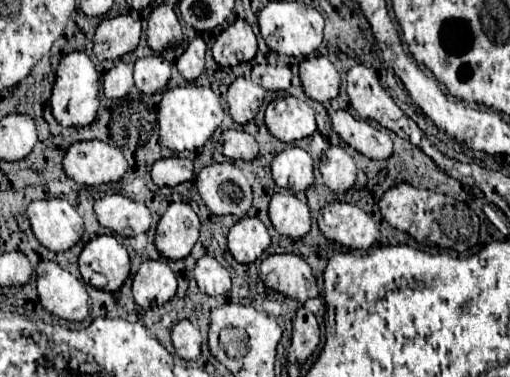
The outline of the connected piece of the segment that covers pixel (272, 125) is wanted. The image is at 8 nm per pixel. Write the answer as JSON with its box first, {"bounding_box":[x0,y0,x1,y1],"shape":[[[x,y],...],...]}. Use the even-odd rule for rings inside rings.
{"bounding_box":[265,95,317,143],"shape":[[[291,95],[277,97],[267,105],[265,125],[269,133],[283,143],[293,143],[317,131],[315,111],[303,99]]]}

